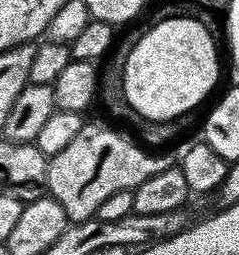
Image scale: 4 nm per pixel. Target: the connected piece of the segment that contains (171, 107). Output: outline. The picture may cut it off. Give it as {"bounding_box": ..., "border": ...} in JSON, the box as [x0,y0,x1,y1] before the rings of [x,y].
{"bounding_box":[123,23,219,119],"border":[[[200,23],[199,25],[191,25],[191,45],[185,45],[185,49],[169,49],[167,59],[132,59],[127,56],[125,58],[125,72],[123,72],[123,94],[125,99],[145,119],[180,119],[188,116],[188,111],[195,110],[212,93],[213,86],[217,83],[217,51],[219,51],[218,44],[214,43],[211,33],[207,33],[207,29]]]}

